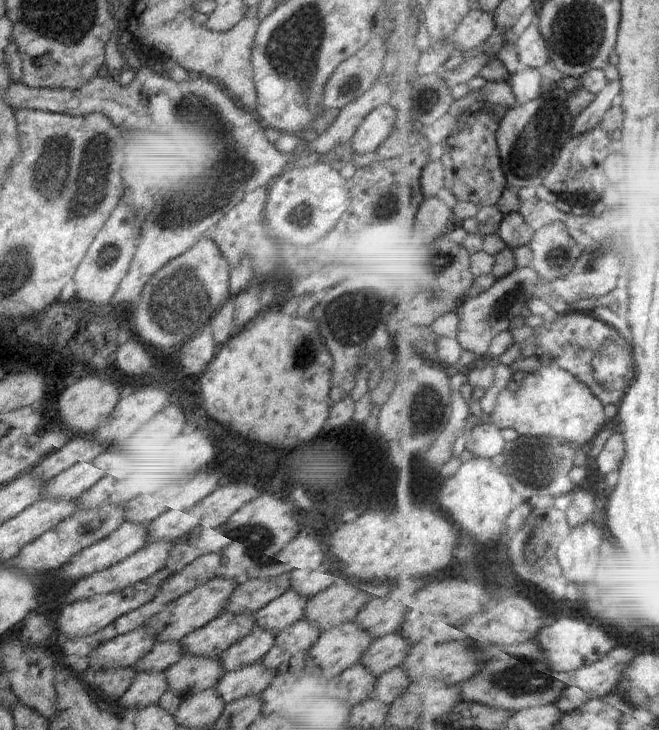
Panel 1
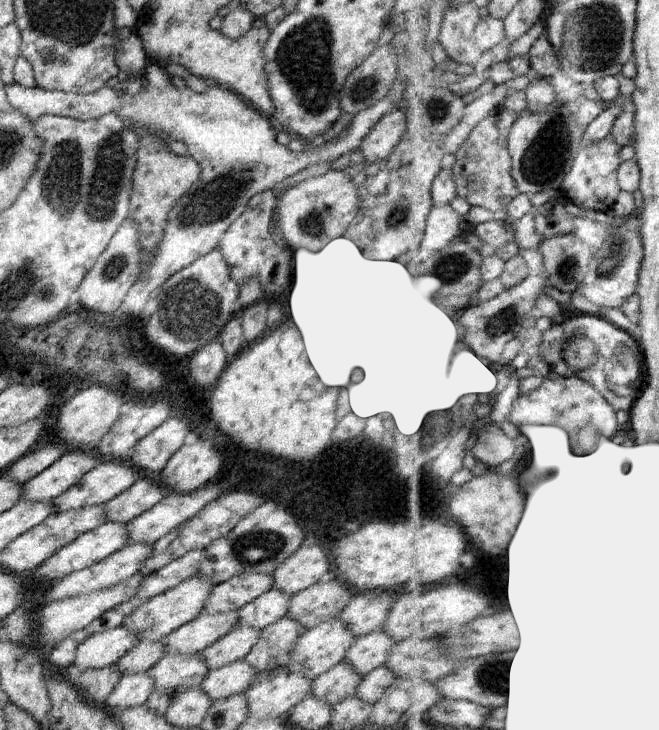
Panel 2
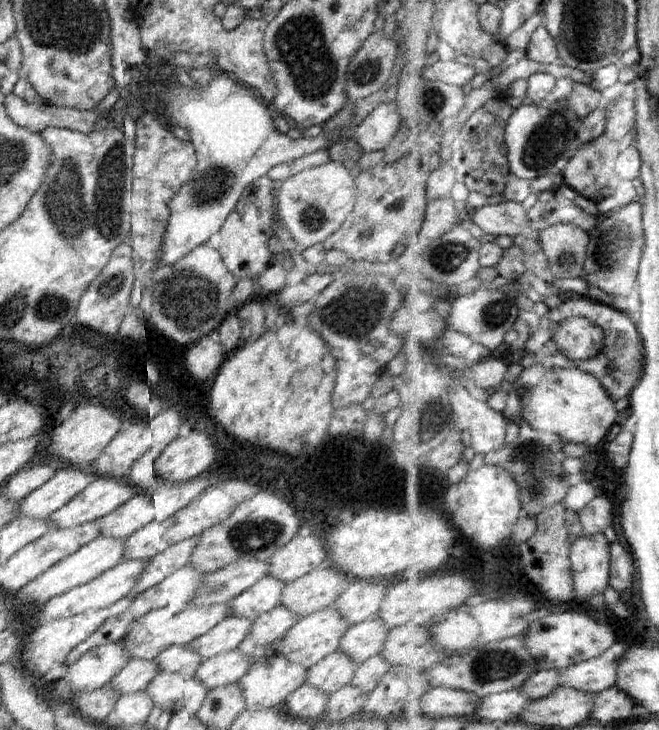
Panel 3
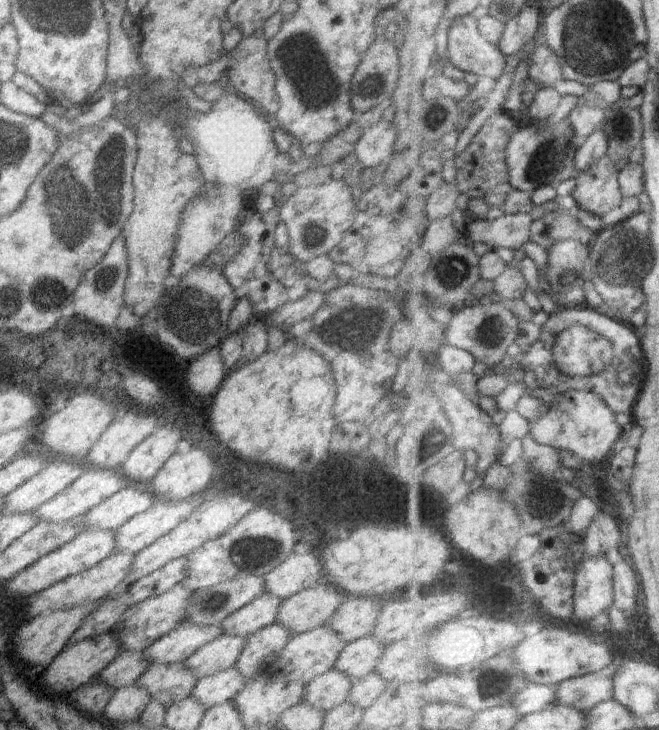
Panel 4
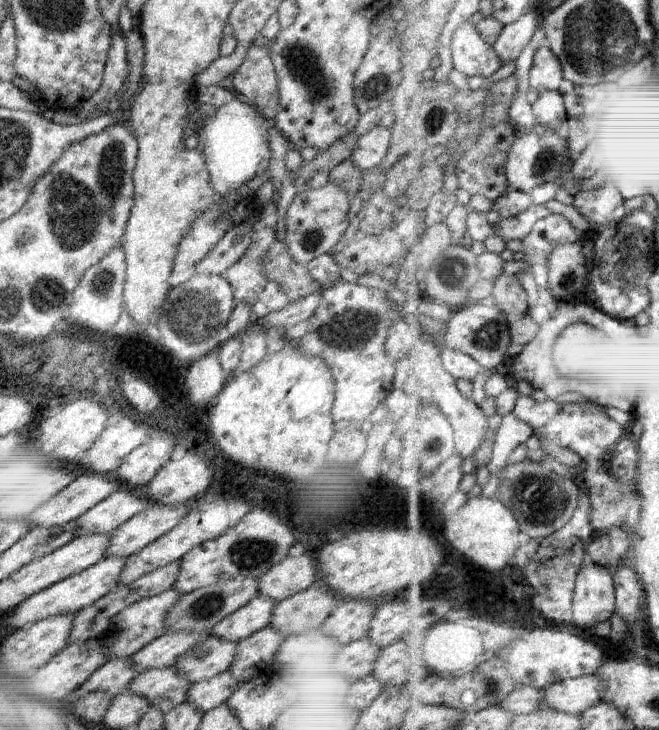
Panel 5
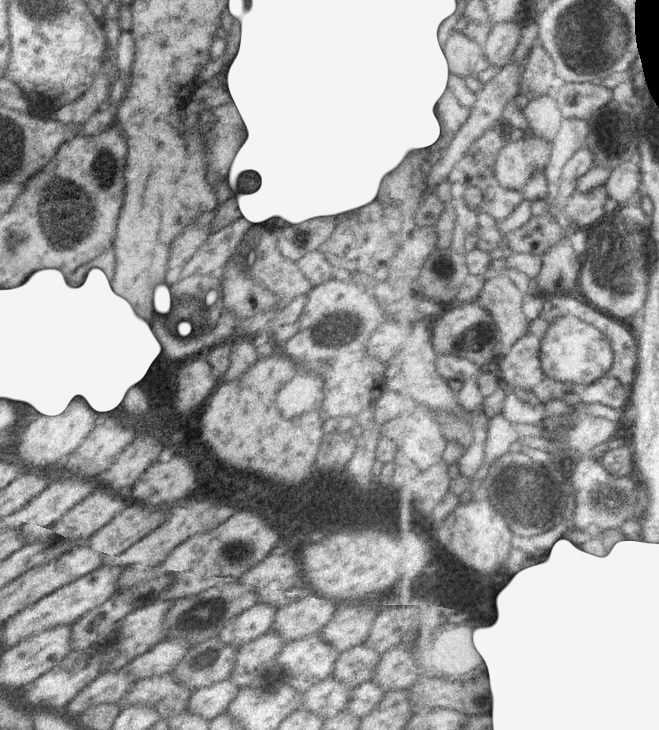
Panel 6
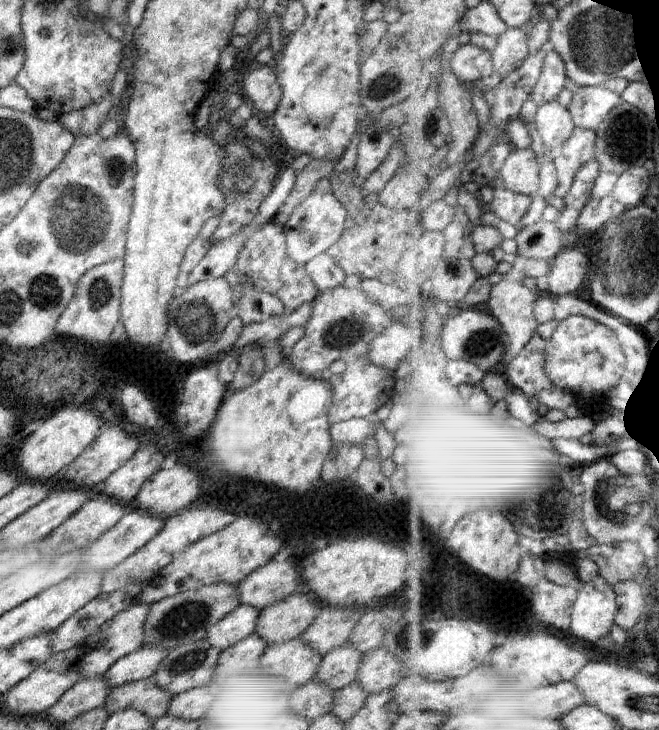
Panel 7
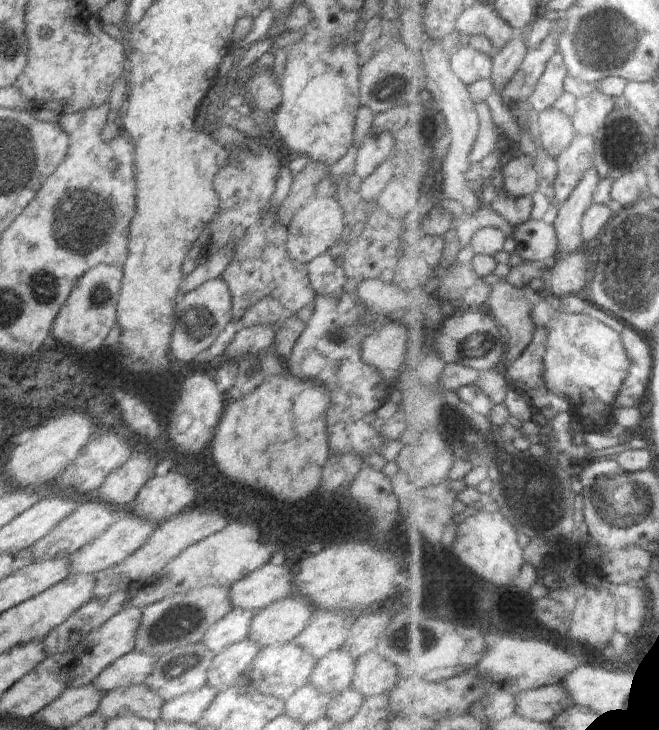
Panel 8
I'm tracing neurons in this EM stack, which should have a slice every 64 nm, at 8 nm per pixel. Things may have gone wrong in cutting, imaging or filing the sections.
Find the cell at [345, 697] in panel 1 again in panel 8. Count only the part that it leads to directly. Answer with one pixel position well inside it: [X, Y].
[307, 705]

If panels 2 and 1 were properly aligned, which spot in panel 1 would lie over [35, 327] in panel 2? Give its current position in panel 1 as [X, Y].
[24, 322]

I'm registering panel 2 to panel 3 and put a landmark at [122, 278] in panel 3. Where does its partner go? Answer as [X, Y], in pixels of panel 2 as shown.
[120, 265]

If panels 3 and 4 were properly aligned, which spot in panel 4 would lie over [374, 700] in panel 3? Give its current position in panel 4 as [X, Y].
[376, 713]

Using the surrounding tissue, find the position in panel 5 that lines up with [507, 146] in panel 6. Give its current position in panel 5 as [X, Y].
[516, 148]

